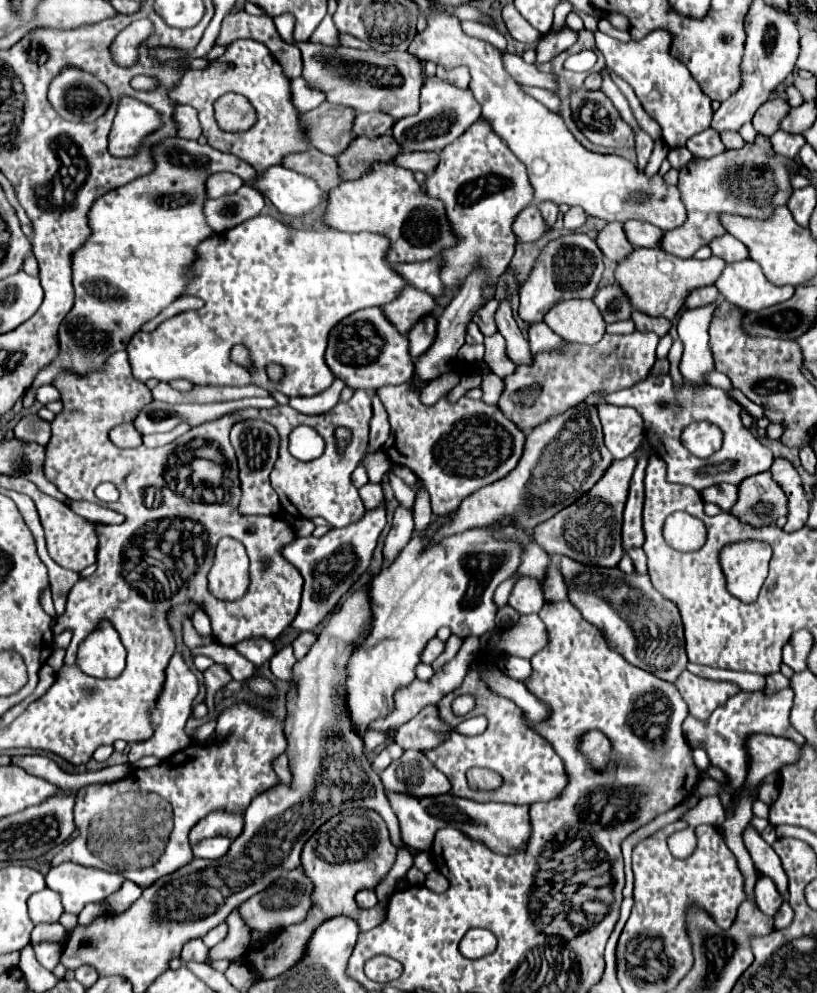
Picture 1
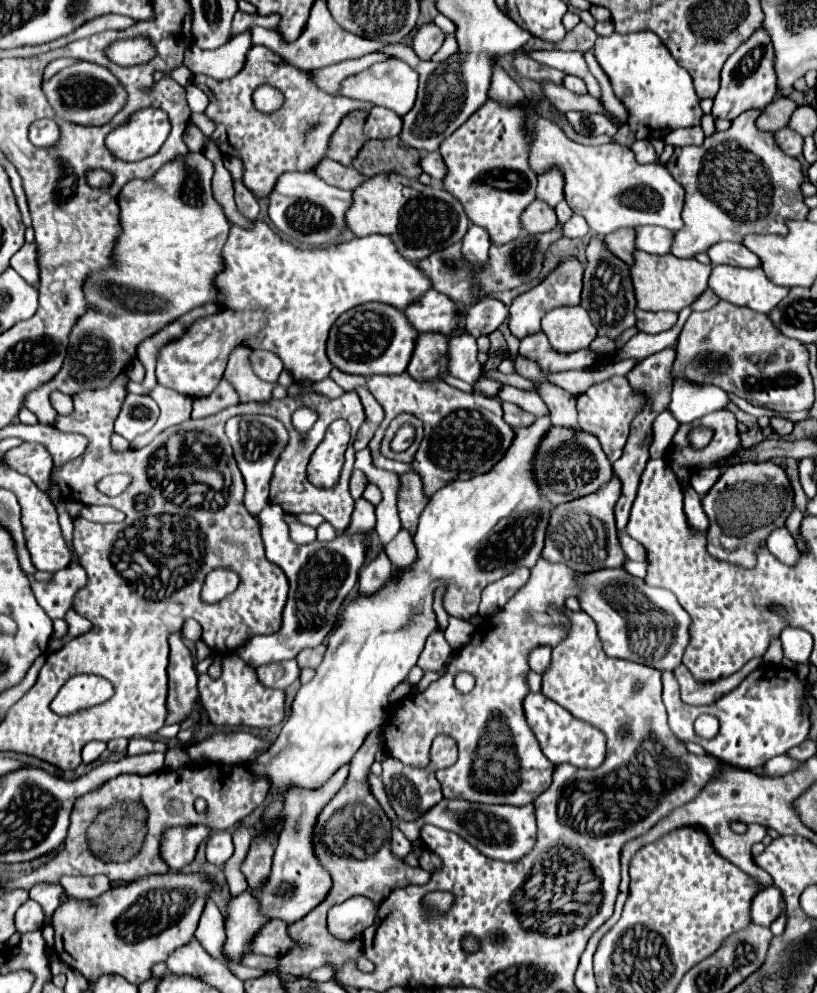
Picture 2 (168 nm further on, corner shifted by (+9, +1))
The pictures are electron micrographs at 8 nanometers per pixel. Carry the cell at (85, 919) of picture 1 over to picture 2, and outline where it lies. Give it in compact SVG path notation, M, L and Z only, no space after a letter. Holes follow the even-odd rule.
M63 876L63 880L59 882L69 898L75 900L93 900L97 896L101 896L103 892L109 890L109 880L105 876L95 876L95 878L71 878L71 876Z

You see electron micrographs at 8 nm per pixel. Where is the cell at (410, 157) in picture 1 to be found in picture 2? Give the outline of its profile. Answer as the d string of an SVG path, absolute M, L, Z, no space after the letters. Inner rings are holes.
M439 151L427 152L421 156L419 160L419 166L423 172L427 172L435 182L439 182L443 176L445 176L445 164L443 164L443 158Z

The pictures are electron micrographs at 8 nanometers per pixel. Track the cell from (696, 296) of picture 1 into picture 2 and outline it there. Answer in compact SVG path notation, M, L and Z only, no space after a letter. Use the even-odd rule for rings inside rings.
M705 290L693 304L691 304L691 310L707 310L711 306L715 306L719 302L719 296L713 292L713 290Z

